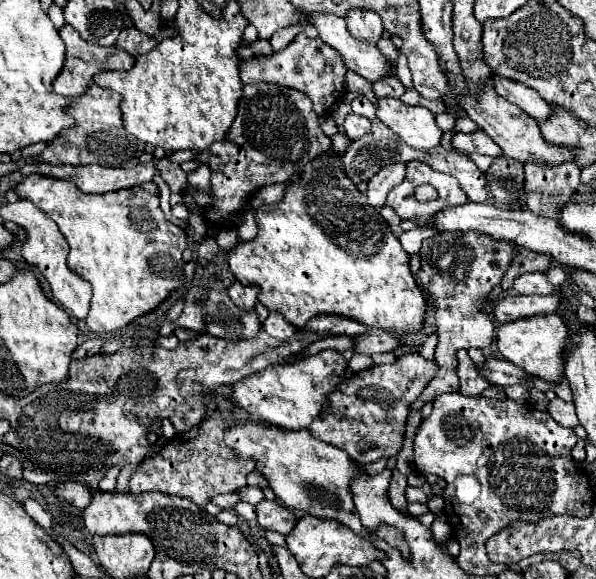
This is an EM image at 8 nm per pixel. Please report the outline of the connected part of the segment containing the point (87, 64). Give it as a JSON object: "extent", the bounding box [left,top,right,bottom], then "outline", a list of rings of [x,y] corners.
{"extent":[52,24,134,98],"outline":[[[64,24],[60,28],[60,32],[62,32],[64,44],[66,44],[66,60],[64,60],[64,70],[60,70],[60,74],[56,76],[56,82],[52,82],[52,90],[60,96],[66,96],[66,98],[80,96],[86,90],[88,80],[92,80],[98,72],[130,70],[134,64],[134,58],[126,50],[120,50],[118,46],[92,46],[90,42],[84,42],[80,38],[80,34],[76,30],[72,30],[72,26],[68,26],[68,24]]]}

